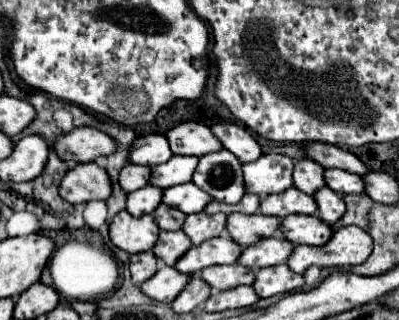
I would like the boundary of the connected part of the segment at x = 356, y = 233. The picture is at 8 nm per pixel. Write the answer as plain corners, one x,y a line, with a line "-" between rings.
343,226
333,232
331,240
325,246
295,246
293,254
287,260
287,266
305,274
307,268
343,268
365,262
373,252
371,236
359,226

